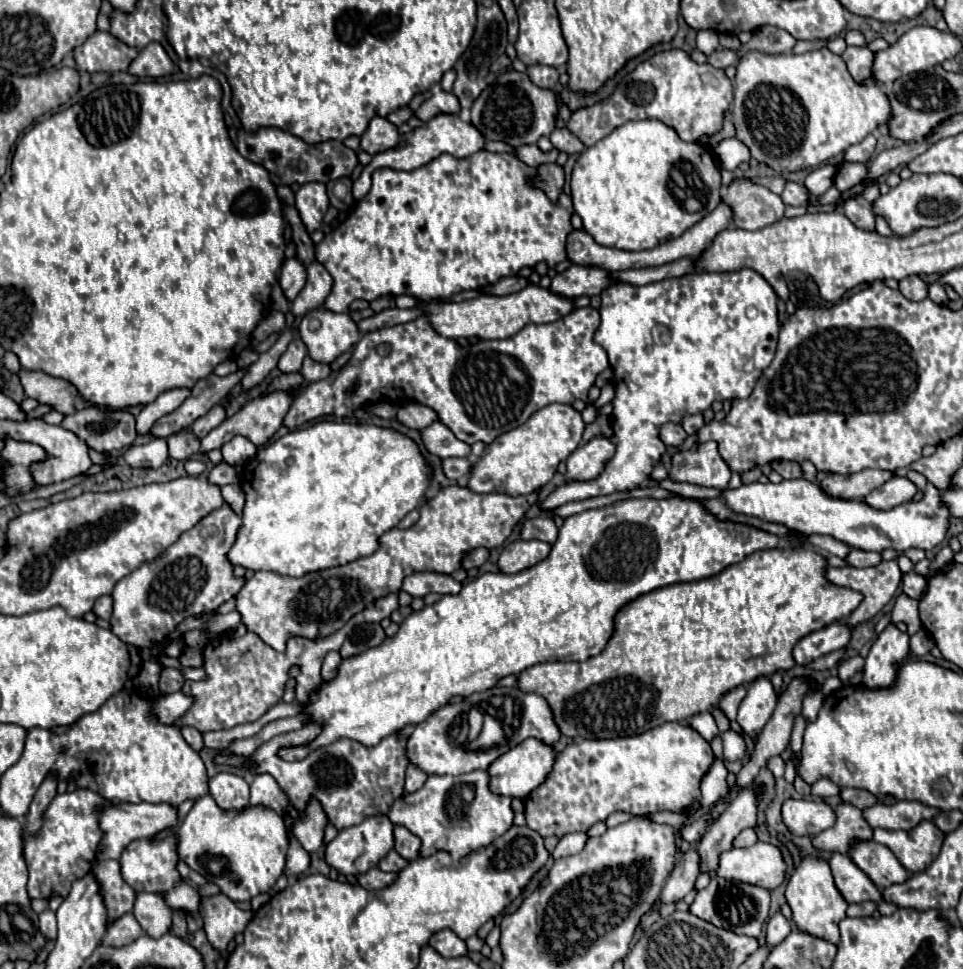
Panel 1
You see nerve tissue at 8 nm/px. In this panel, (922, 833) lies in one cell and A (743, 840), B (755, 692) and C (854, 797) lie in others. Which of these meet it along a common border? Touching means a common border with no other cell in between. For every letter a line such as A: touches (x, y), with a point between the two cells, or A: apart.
A: apart
B: apart
C: apart

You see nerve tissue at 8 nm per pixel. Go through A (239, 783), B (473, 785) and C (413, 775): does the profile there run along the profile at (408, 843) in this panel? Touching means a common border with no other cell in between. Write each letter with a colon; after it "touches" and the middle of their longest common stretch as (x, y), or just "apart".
A: apart
B: touches (414, 834)
C: apart

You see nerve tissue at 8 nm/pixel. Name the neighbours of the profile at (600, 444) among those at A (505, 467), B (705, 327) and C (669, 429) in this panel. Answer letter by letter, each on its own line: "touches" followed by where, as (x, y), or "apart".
A: touches (572, 451)
B: touches (602, 469)
C: apart

